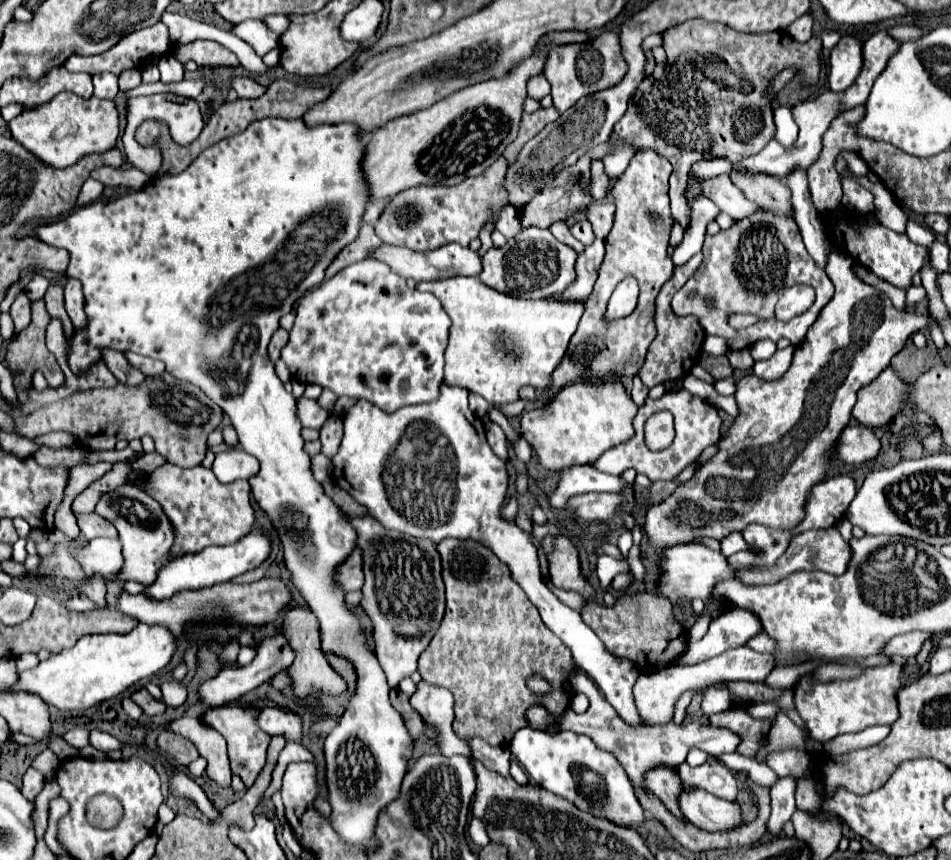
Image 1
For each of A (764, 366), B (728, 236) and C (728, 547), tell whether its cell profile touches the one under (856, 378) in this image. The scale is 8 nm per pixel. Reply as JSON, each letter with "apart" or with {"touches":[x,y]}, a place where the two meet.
{"A":{"touches":[775,380]},"B":{"touches":[823,306]},"C":{"touches":[730,533]}}

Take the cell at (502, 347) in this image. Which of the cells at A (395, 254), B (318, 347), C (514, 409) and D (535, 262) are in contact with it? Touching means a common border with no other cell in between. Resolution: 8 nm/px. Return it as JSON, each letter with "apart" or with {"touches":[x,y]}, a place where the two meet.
{"A":{"touches":[448,277]},"B":{"touches":[449,328]},"C":{"touches":[505,402]},"D":{"touches":[508,293]}}

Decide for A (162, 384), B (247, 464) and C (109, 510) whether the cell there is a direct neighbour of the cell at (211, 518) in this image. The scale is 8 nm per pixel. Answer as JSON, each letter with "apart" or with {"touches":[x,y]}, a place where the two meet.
{"A":{"touches":[181,465]},"B":{"touches":[222,481]},"C":{"touches":[165,515]}}

